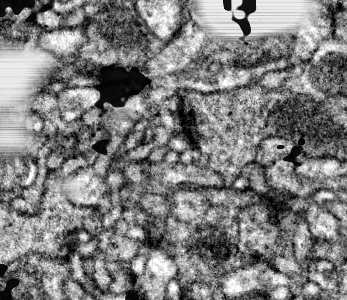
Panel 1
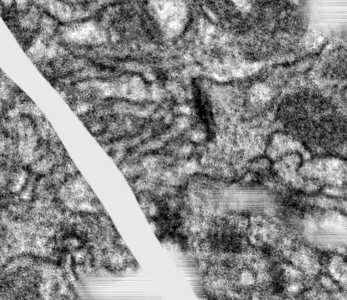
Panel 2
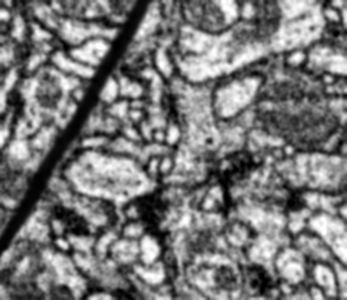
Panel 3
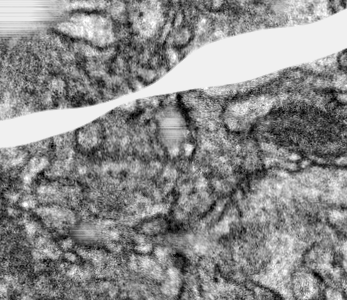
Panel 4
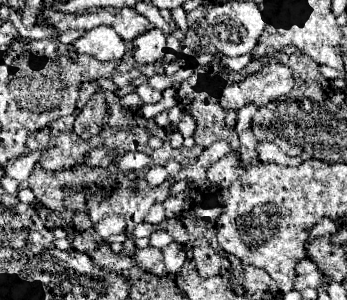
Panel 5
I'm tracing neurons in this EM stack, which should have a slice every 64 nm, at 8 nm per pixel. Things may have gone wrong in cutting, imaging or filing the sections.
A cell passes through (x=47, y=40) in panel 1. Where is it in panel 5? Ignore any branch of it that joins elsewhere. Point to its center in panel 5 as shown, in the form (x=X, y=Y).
(x=102, y=43)

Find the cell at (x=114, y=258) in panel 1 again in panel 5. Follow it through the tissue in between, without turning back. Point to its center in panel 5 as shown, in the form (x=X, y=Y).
(x=151, y=259)

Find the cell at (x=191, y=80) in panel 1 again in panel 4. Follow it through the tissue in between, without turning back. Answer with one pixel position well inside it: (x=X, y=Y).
(x=296, y=5)

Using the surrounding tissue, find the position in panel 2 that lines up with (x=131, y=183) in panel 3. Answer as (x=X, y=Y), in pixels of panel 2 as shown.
(x=155, y=181)

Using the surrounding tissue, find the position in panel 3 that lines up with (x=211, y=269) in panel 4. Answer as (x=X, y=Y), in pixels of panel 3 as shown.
(x=195, y=240)

